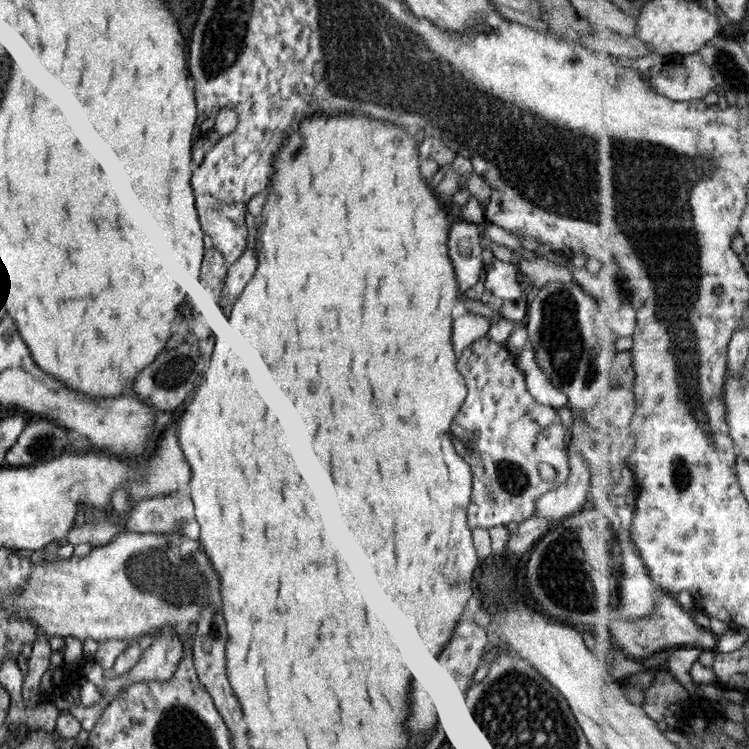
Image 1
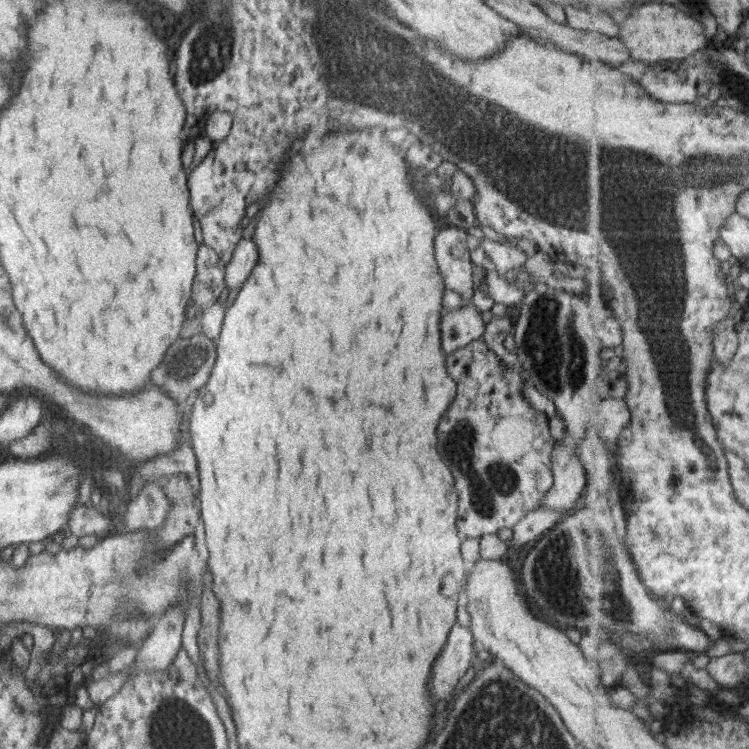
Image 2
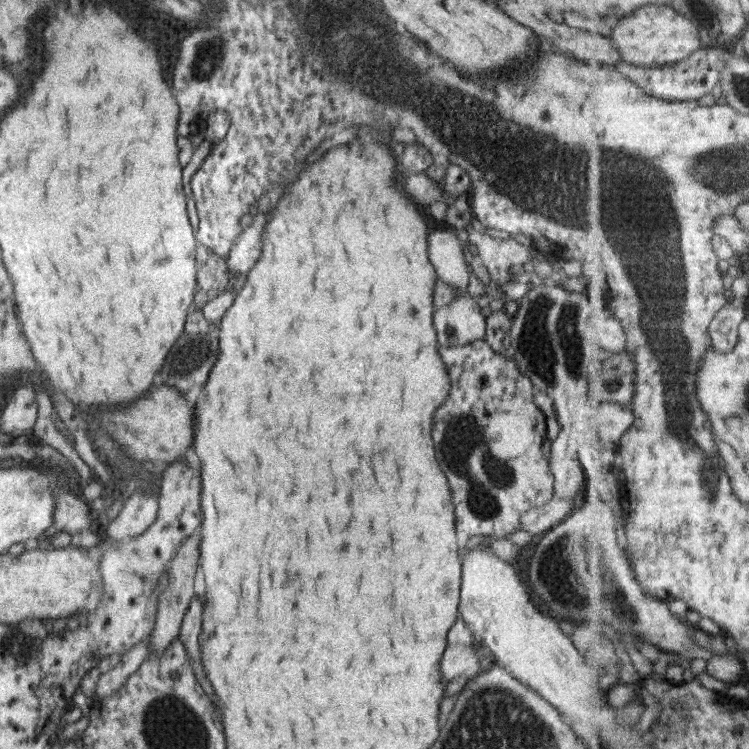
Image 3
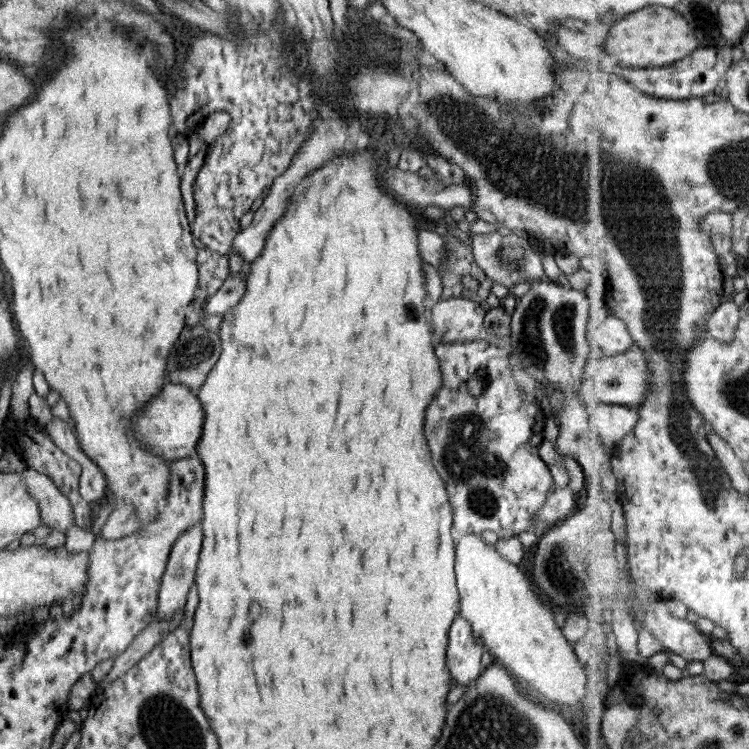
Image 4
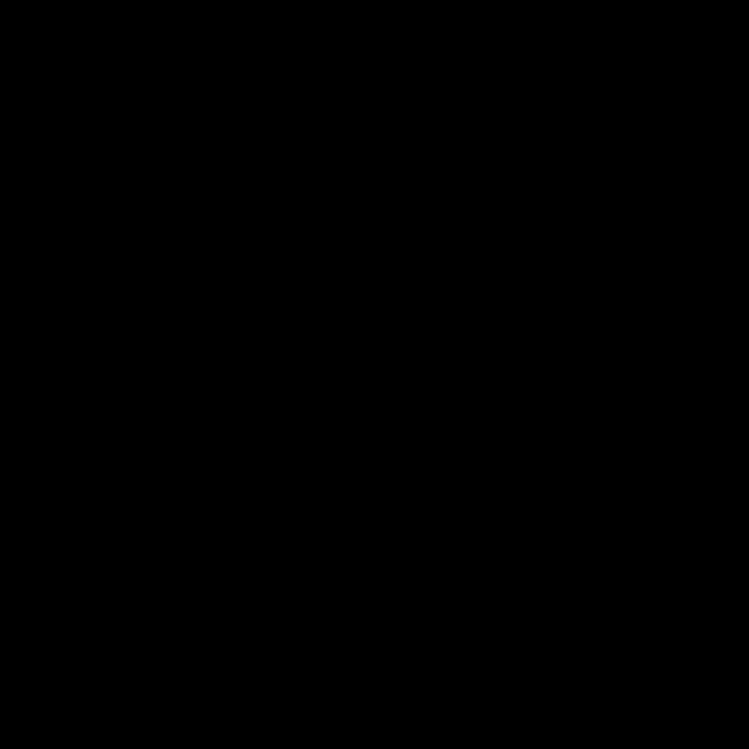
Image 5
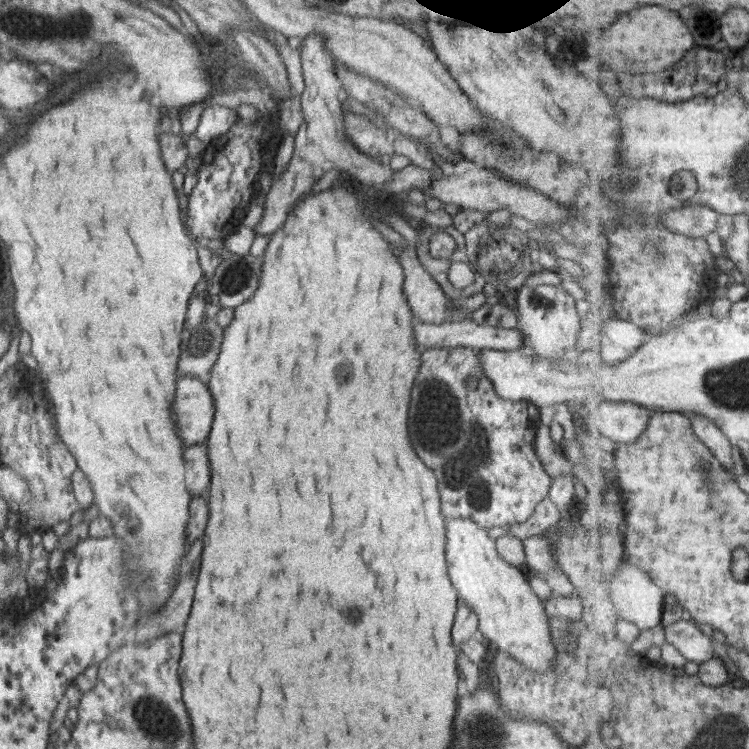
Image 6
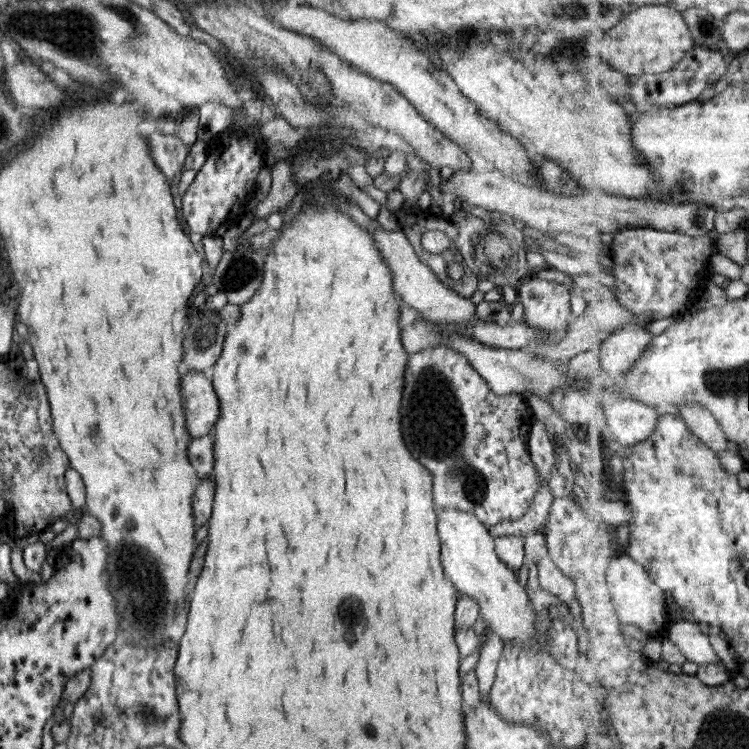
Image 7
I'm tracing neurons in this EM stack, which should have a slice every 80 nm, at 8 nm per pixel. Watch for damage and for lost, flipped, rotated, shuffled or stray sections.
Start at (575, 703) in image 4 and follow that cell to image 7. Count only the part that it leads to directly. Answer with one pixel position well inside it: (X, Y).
(468, 557)

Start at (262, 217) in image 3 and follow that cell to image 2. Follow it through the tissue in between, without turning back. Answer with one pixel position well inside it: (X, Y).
(238, 270)

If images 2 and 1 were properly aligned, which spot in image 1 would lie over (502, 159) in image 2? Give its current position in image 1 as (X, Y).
(510, 154)

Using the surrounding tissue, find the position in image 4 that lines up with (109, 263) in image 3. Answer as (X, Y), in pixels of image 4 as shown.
(109, 263)

